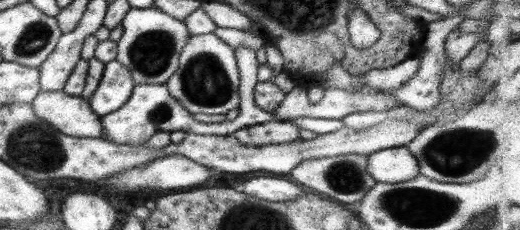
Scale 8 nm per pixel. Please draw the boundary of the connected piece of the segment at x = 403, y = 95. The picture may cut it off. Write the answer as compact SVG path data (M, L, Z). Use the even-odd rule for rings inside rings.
M458 16L445 17L438 19L437 21L432 21L426 25L425 37L423 40L423 46L426 48L424 54L420 54L420 66L418 71L410 81L388 91L382 91L382 94L390 94L396 102L402 102L402 104L414 108L417 111L430 110L440 101L441 91L441 79L442 79L442 69L444 69L444 63L446 63L446 49L444 49L444 44L448 34L457 28L464 18Z

